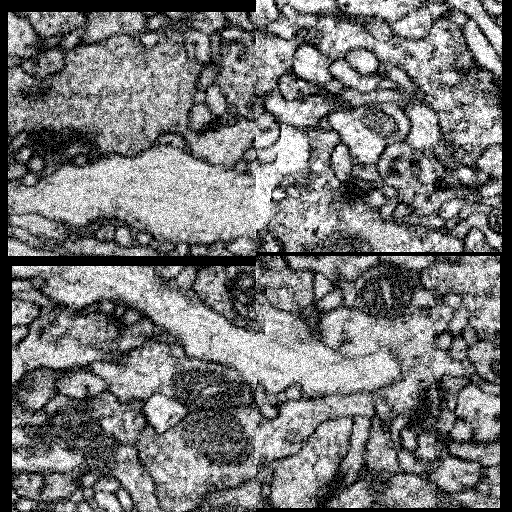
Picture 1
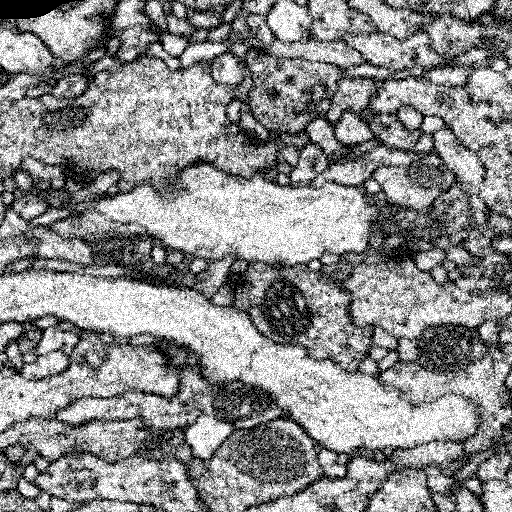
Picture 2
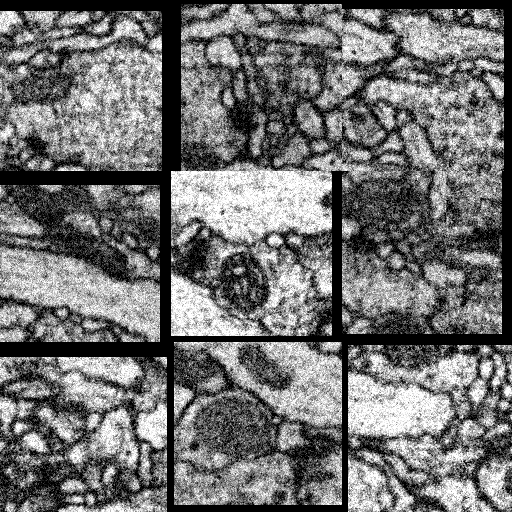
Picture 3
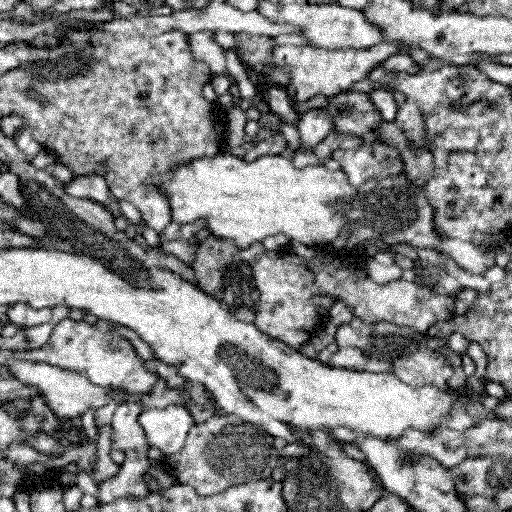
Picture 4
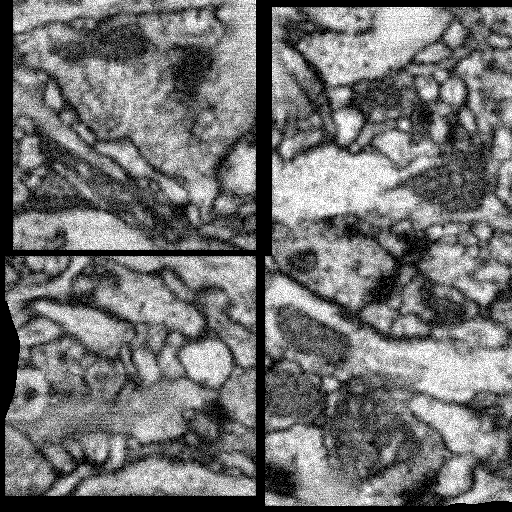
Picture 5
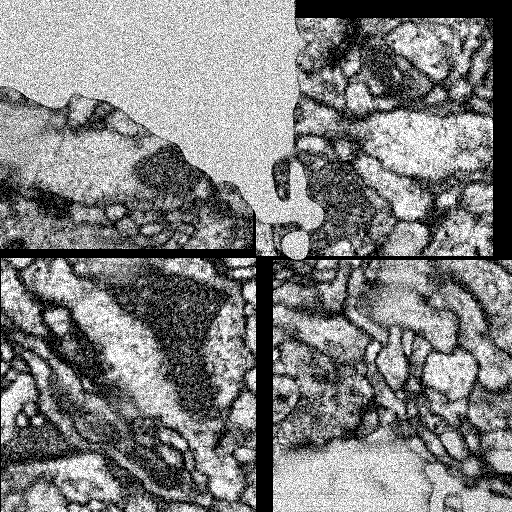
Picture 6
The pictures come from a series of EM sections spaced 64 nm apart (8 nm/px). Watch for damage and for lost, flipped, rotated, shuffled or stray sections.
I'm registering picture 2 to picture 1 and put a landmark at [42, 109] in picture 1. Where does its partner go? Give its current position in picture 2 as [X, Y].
[71, 137]

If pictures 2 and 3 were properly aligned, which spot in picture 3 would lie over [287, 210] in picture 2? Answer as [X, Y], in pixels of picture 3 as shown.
[253, 184]

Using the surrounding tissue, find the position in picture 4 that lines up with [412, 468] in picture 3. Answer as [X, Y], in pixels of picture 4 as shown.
[391, 463]

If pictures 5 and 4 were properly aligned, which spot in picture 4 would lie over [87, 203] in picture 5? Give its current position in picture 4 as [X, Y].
[62, 246]

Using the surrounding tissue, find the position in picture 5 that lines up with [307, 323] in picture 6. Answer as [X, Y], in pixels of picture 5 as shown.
[58, 319]

